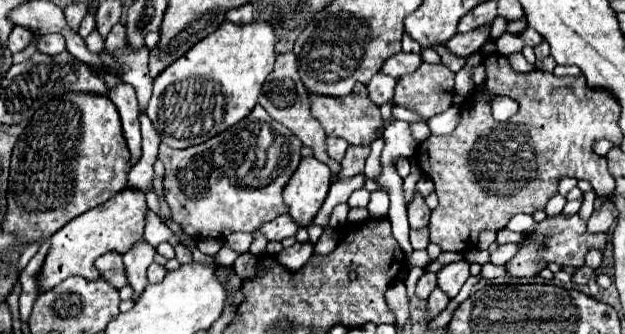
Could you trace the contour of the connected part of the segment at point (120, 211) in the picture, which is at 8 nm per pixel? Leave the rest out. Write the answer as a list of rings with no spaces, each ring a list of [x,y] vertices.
[[[123,188],[117,196],[107,200],[105,204],[77,216],[69,224],[65,224],[59,232],[55,232],[49,240],[49,254],[45,258],[43,270],[39,274],[41,290],[49,290],[57,284],[61,284],[69,276],[81,276],[85,280],[97,280],[99,272],[93,266],[95,258],[99,258],[105,252],[127,252],[133,248],[133,244],[143,240],[143,230],[145,230],[145,218],[147,218],[147,202],[145,194],[137,188]]]

